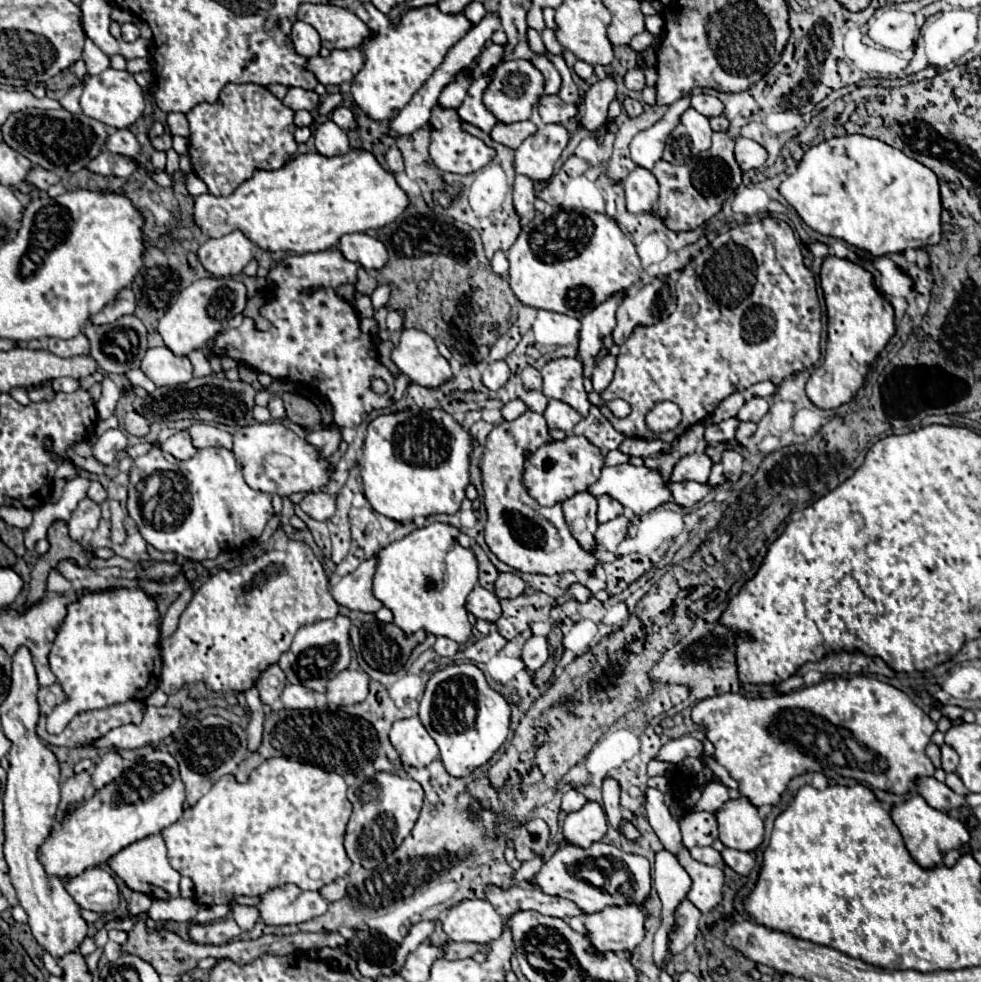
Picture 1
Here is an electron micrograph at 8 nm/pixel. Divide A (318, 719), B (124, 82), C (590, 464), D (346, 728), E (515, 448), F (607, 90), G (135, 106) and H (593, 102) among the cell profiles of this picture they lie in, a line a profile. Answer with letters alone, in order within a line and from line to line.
A D
B G
C
E
F H

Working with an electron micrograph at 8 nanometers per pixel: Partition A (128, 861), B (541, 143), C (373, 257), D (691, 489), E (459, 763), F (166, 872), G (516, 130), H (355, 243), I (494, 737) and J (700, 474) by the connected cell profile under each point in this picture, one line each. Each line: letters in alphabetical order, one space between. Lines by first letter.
A F
B
C H
D
E I
G
J

